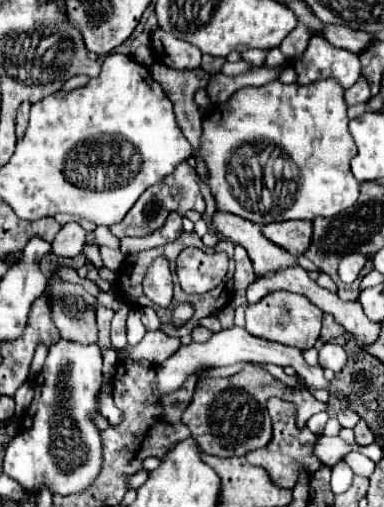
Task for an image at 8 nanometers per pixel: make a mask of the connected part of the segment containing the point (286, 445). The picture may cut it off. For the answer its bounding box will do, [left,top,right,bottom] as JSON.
[245,397,321,489]

